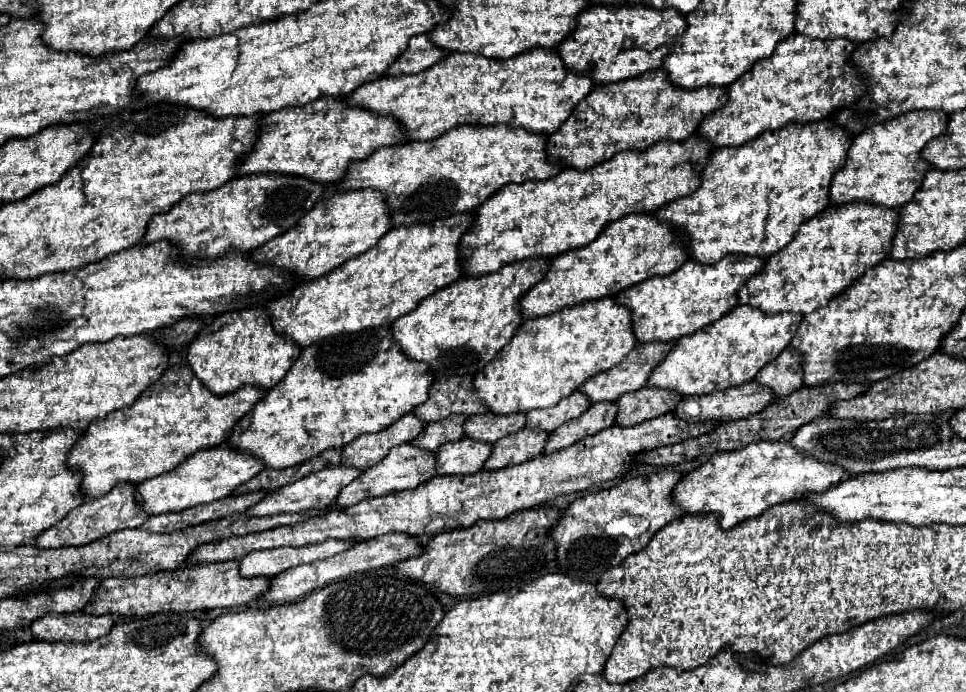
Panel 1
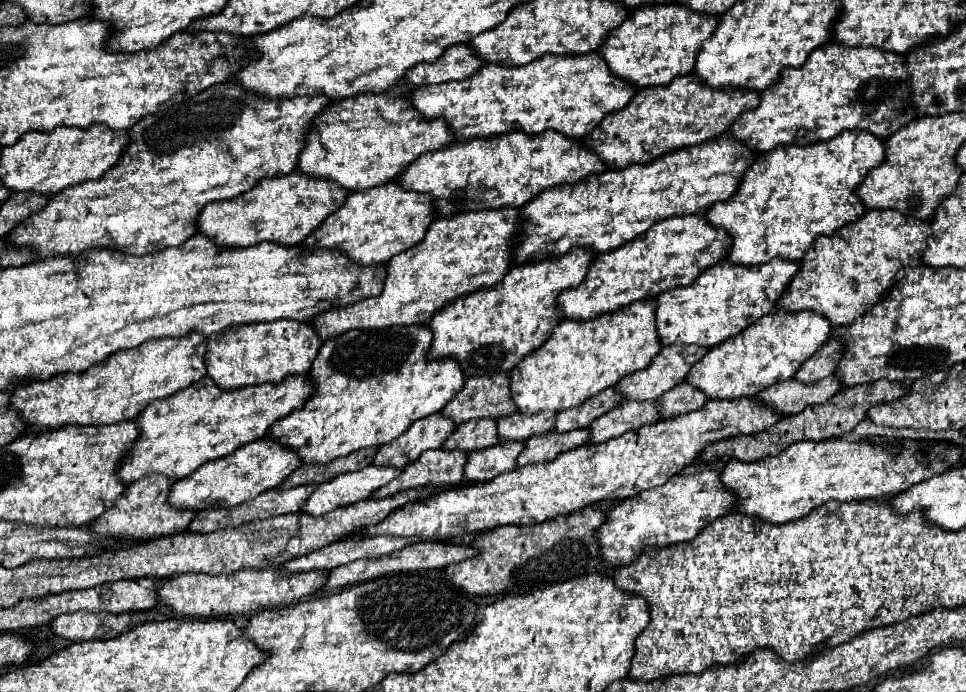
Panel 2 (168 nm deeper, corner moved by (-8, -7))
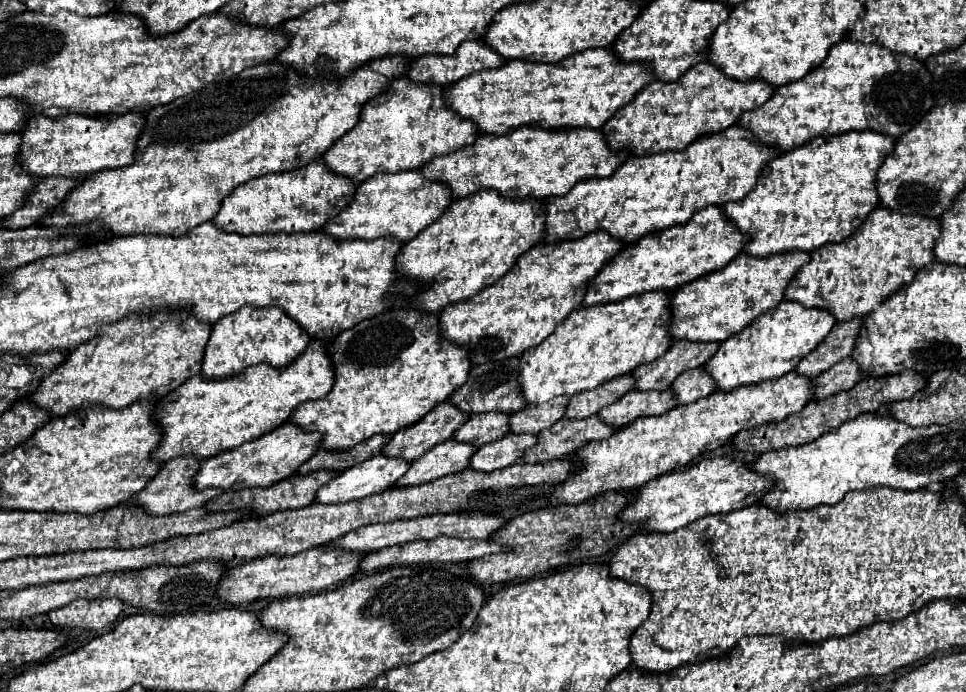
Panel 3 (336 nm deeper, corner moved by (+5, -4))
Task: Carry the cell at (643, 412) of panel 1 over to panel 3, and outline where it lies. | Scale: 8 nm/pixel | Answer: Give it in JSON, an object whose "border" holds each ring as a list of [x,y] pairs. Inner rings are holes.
{"border":[[[688,369],[670,387],[670,393],[674,395],[674,399],[682,405],[694,403],[694,401],[698,401],[698,399],[702,399],[702,397],[706,397],[708,393],[714,393],[714,391],[716,391],[714,381],[702,369]]]}

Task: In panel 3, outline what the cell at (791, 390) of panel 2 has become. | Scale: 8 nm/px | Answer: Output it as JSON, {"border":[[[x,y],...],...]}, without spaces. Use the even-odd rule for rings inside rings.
{"border":[[[846,357],[844,361],[832,365],[828,371],[824,371],[812,379],[814,381],[814,399],[824,399],[838,391],[850,389],[860,379],[862,379],[862,373],[858,369],[858,363],[852,357]]]}

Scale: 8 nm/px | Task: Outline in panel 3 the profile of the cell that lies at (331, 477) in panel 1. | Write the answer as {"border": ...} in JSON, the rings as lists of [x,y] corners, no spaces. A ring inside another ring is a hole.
{"border":[[[384,455],[370,457],[338,477],[322,485],[316,493],[318,503],[348,503],[352,499],[362,499],[372,493],[386,491],[408,471],[408,461],[390,459]]]}

